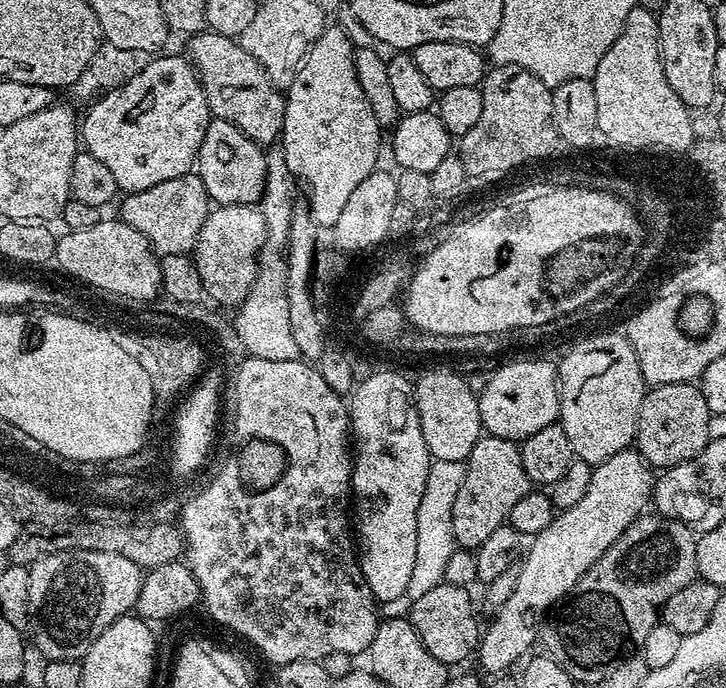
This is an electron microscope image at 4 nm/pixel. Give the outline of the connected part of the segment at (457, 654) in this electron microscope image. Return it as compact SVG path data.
M439 584L427 594L422 594L418 602L408 611L407 619L411 620L422 646L438 658L438 662L449 666L460 664L468 655L477 651L482 635L482 624L476 621L476 612L472 609L472 596L468 588L453 584Z

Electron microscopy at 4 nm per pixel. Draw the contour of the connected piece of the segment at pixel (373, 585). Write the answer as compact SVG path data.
M376 370L372 378L355 385L350 396L350 436L354 441L354 459L352 461L351 499L354 501L354 536L358 541L358 563L366 578L366 586L370 586L370 594L380 604L394 602L406 590L410 582L410 574L414 570L414 554L418 551L418 502L422 502L422 490L426 490L426 474L430 474L433 459L428 453L426 438L422 438L422 422L418 418L414 384L400 372L382 372Z

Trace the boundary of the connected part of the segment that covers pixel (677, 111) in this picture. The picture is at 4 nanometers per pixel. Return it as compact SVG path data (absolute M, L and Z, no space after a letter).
M639 6L632 8L610 50L602 54L602 62L598 62L596 72L590 78L594 86L594 99L598 102L597 133L605 136L612 144L620 148L637 148L640 152L680 152L687 153L694 141L692 134L693 113L670 90L670 82L666 82L664 67L660 61L660 35L658 34L657 13Z

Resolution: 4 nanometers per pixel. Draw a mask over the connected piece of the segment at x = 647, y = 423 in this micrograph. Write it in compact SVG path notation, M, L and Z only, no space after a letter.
M695 383L655 385L645 393L642 406L639 407L634 441L636 450L649 467L656 470L667 470L689 461L697 457L710 440L710 416L709 406Z

